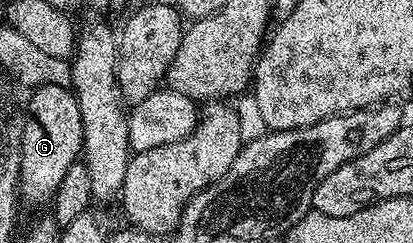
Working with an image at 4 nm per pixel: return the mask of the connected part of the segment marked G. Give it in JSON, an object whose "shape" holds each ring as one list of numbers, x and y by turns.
{"shape":[[42,85,28,97,28,117,23,117,20,129,20,196,32,204,47,205,58,186,62,186,66,170,81,159,84,150,82,110,75,91,62,85]]}

